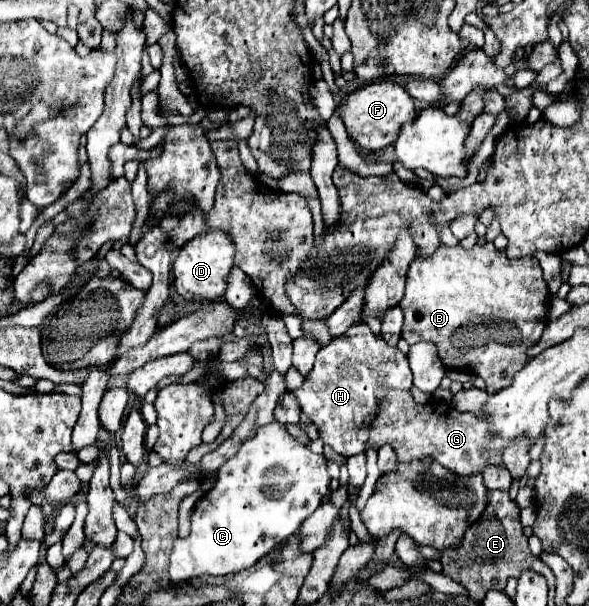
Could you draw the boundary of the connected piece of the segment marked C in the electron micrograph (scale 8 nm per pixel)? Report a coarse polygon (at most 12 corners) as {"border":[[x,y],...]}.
{"border":[[272,423],[218,469],[170,581],[252,567],[330,489]]}

